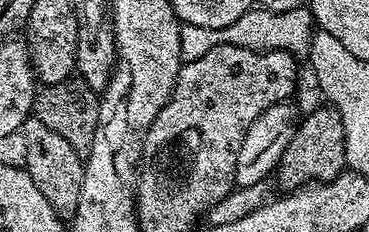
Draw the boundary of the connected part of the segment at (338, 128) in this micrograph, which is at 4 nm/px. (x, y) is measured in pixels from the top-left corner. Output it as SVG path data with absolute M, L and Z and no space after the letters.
M321 105L306 120L297 124L292 141L284 149L276 168L276 179L283 192L294 193L315 183L327 183L347 170L344 121L336 108Z

